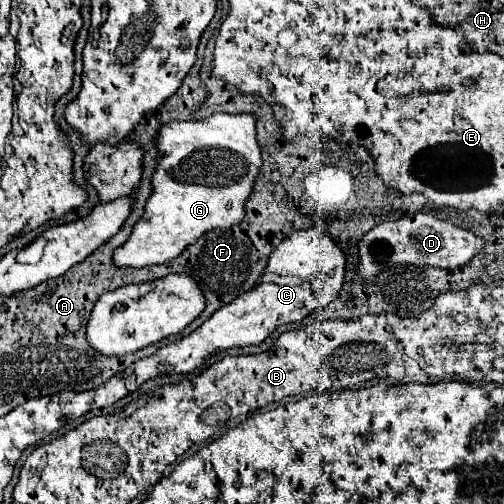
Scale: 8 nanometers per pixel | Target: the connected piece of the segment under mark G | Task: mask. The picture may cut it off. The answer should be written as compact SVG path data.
M215 113L201 121L171 121L167 125L161 125L155 137L155 147L159 157L151 177L153 191L145 203L141 219L133 227L133 233L113 253L113 265L117 267L139 269L147 265L165 263L177 257L187 245L191 245L203 233L239 223L245 213L243 205L251 193L253 179L257 177L261 165L261 151L255 139L255 117L245 113Z

